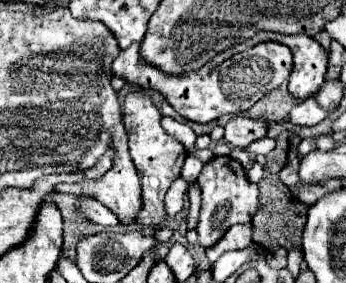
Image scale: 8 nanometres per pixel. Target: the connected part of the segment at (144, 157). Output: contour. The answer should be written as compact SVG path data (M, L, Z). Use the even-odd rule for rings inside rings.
M127 93L123 101L123 123L125 131L129 135L129 153L135 163L135 169L141 177L141 201L143 207L139 211L139 217L135 223L139 225L153 225L153 209L157 209L157 203L163 197L163 187L169 187L173 179L179 177L183 168L183 161L187 158L187 153L183 151L183 145L177 143L173 137L169 137L163 127L161 127L161 113L153 105L153 101L143 93Z

